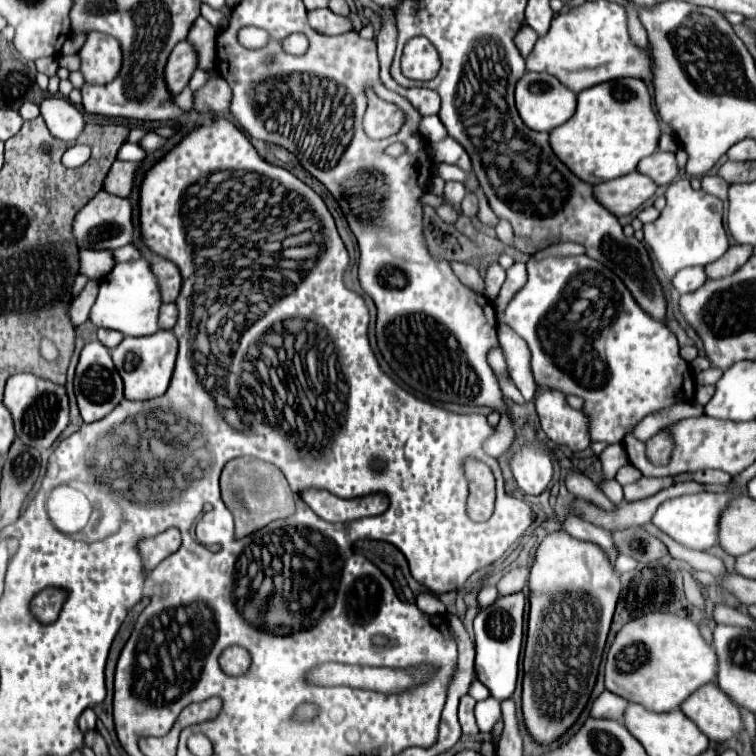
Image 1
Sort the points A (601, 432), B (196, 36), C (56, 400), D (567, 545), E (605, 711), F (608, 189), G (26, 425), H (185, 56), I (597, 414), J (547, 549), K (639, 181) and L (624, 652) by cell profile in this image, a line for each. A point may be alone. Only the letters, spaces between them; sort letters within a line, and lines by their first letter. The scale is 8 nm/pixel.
A I
B
C G
D J
E
F K
H
L

